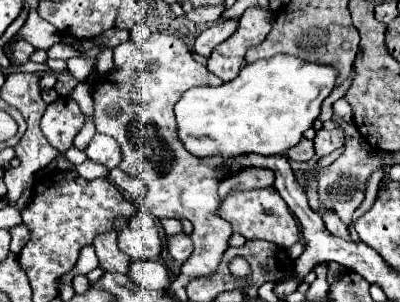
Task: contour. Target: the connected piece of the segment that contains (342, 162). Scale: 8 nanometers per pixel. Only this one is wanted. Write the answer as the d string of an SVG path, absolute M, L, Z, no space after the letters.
M348 136L348 142L344 146L344 152L326 168L318 174L318 196L320 202L326 210L336 212L344 224L352 222L352 214L354 210L362 204L364 200L364 190L366 190L366 180L368 176L376 170L382 168L382 162L378 160L376 154L366 154L366 150L362 146L358 146L358 138Z

